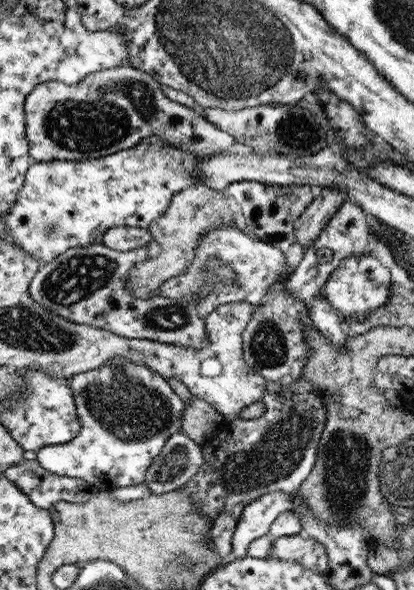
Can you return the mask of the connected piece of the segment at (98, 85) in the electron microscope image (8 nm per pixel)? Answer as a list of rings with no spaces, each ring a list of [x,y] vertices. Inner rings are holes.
[[[124,64],[92,72],[72,86],[58,80],[36,85],[25,100],[25,132],[29,140],[29,154],[35,162],[103,160],[109,155],[137,148],[143,139],[149,137],[157,137],[168,147],[196,155],[232,152],[237,143],[230,134],[216,129],[204,119],[202,106],[190,108],[168,99],[162,85],[150,74]]]

